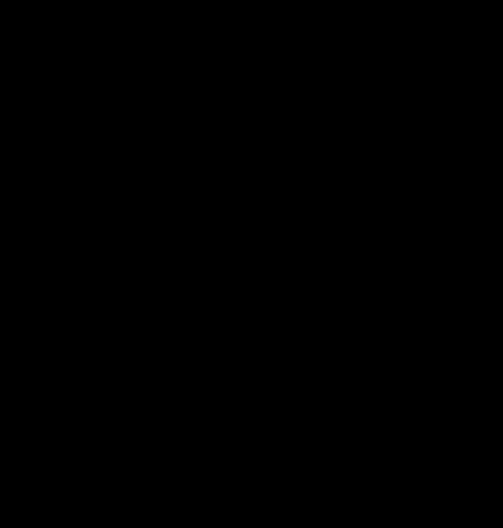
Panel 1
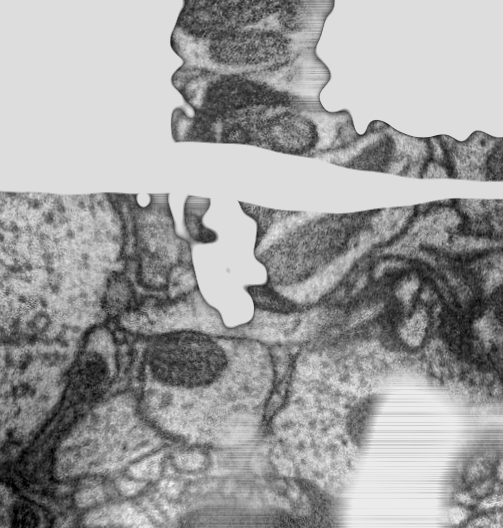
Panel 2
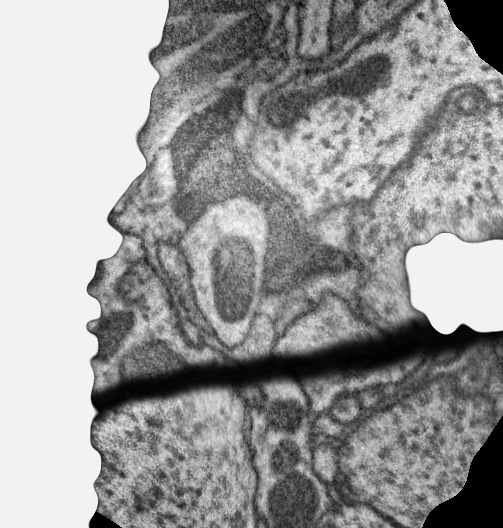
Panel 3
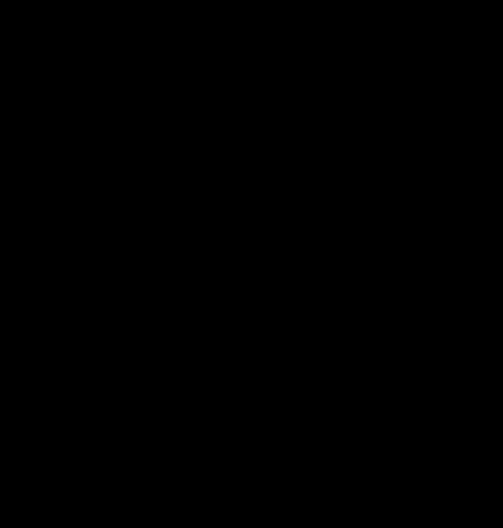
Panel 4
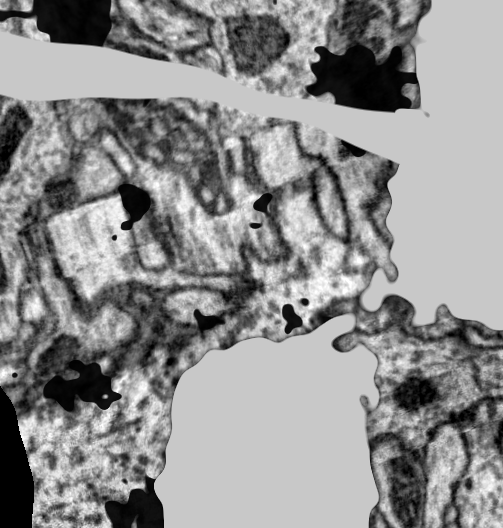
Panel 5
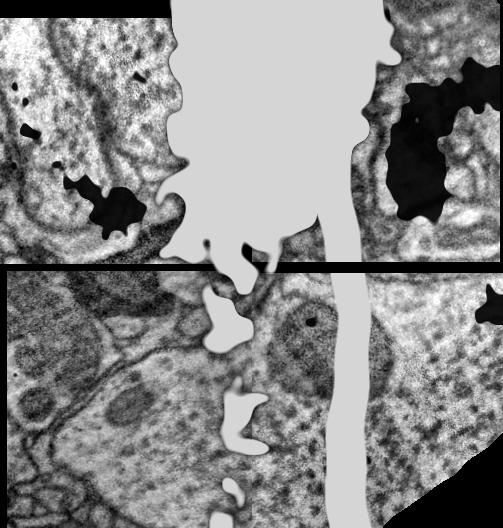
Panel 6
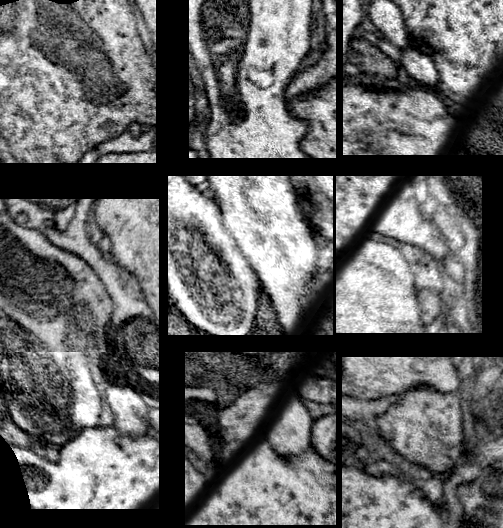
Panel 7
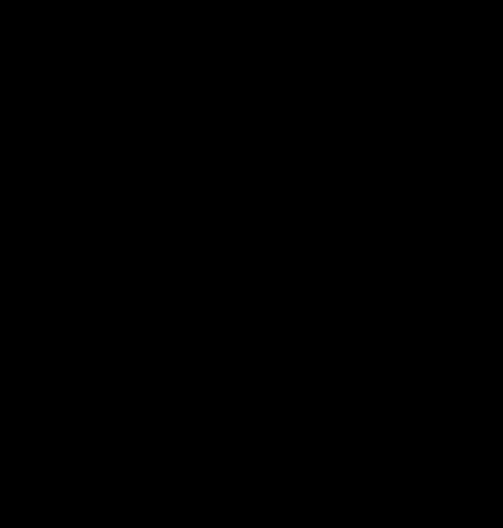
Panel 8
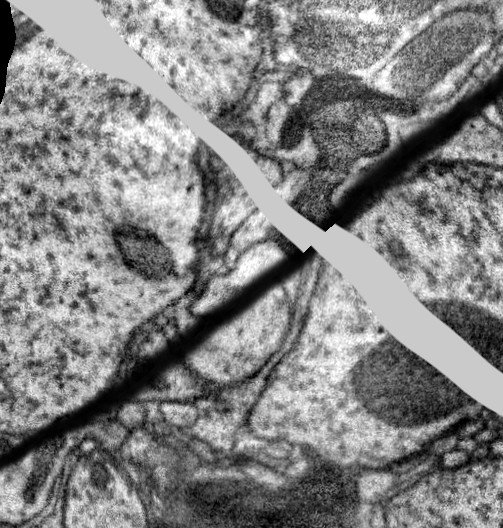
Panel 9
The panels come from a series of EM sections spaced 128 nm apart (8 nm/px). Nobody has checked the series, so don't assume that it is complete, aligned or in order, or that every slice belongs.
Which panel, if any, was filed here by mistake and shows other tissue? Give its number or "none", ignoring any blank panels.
5

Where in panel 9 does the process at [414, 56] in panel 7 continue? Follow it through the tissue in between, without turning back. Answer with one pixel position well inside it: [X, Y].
[455, 458]

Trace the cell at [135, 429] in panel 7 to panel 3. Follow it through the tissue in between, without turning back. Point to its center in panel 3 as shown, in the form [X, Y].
[159, 184]

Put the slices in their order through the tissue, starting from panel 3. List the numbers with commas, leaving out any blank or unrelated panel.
3, 6, 9, 2, 7

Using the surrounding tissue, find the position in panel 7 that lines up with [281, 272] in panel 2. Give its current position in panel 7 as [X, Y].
[222, 289]

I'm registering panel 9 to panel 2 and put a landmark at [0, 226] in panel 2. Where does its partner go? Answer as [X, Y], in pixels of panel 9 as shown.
[46, 187]

